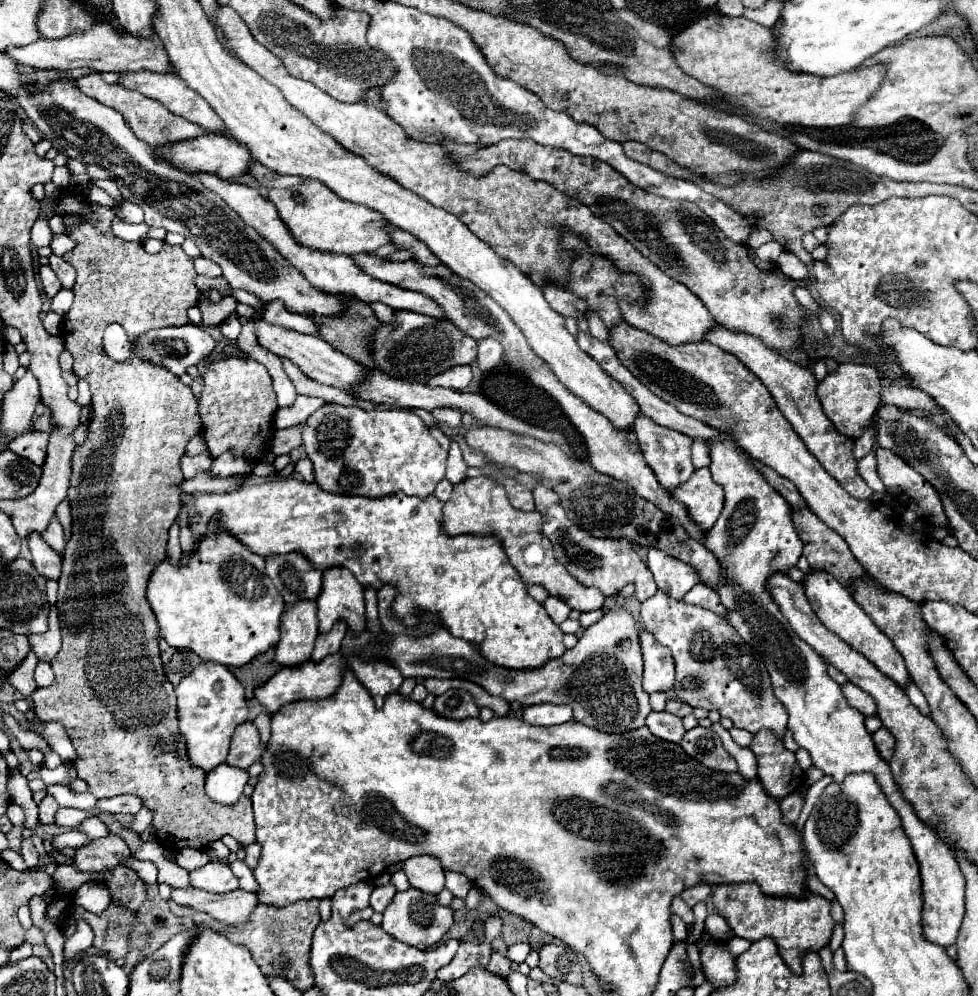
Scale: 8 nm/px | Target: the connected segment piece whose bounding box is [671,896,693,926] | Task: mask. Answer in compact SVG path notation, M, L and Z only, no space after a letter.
M675 896L675 898L673 898L671 910L673 910L673 914L681 916L681 918L683 918L683 922L685 922L687 926L693 926L693 910L685 904L685 900L683 900L681 896Z

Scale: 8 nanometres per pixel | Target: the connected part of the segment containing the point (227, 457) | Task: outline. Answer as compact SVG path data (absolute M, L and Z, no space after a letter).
M229 450L229 452L213 458L209 472L217 478L229 478L233 474L251 474L253 468L255 468L255 464L251 460L235 456L233 450Z

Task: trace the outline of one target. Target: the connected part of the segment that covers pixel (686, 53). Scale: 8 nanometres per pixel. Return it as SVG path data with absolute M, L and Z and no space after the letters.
M707 16L691 26L687 26L671 44L671 52L679 68L685 74L701 80L705 86L713 86L723 98L735 106L743 106L759 118L771 118L777 124L801 124L809 128L835 128L835 126L851 126L853 116L873 92L881 86L885 78L885 64L875 64L867 68L855 68L853 72L843 72L837 76L809 76L805 72L789 72L781 58L777 56L777 40L773 40L771 28L765 28L747 18L729 18L729 16Z

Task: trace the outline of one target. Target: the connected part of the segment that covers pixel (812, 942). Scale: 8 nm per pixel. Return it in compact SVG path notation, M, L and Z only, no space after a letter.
M753 882L743 884L717 884L711 894L713 906L727 920L735 936L741 936L749 942L759 938L773 938L781 958L791 968L791 972L801 974L801 960L807 952L817 952L825 944L829 944L831 930L835 920L829 912L829 900L819 894L805 894L803 898L775 898L765 896L761 888Z

